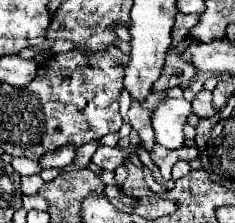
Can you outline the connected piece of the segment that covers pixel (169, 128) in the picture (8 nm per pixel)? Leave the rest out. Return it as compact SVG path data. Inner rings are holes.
M164 97L152 115L156 143L160 143L166 149L182 147L186 141L186 135L182 133L182 129L186 127L190 113L192 113L190 101Z

